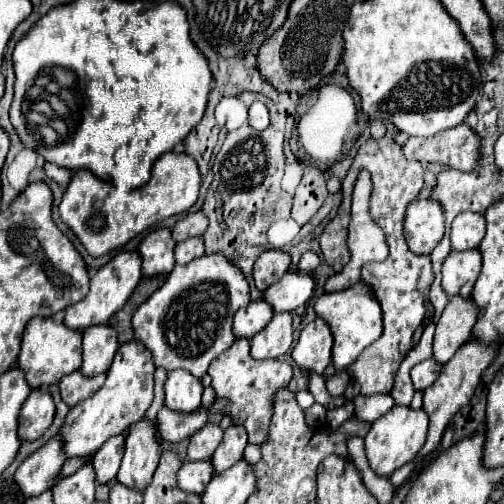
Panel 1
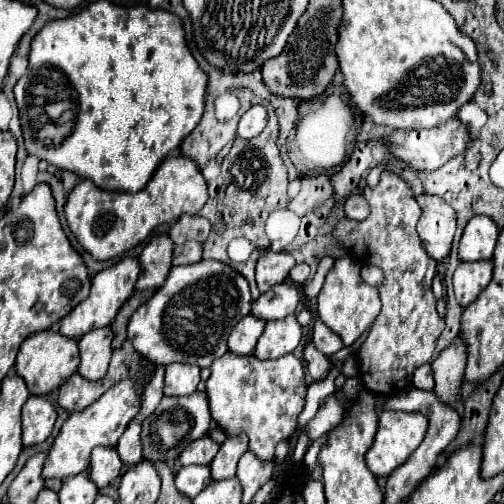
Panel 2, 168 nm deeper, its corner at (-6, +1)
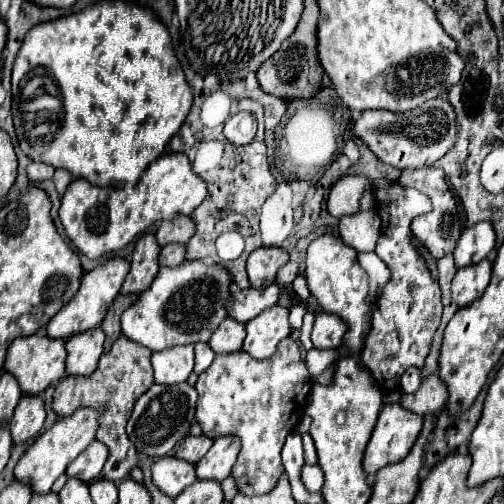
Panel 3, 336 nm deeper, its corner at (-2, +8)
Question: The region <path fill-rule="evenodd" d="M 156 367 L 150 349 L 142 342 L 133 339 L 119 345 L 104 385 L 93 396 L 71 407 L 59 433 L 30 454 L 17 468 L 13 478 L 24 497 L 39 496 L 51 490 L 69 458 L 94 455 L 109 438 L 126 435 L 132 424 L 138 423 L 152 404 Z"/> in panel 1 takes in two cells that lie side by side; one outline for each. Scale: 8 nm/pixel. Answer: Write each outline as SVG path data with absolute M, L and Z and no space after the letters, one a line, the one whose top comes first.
M133 339L119 345L112 366L106 373L104 385L93 396L71 407L59 429L69 458L94 455L106 440L113 436L126 435L132 424L138 423L145 416L152 404L153 374L156 367L150 349L142 342Z
M61 434L52 436L41 448L30 454L15 472L15 482L18 483L24 497L39 496L55 486L56 478L62 472L64 464L69 459L64 448Z

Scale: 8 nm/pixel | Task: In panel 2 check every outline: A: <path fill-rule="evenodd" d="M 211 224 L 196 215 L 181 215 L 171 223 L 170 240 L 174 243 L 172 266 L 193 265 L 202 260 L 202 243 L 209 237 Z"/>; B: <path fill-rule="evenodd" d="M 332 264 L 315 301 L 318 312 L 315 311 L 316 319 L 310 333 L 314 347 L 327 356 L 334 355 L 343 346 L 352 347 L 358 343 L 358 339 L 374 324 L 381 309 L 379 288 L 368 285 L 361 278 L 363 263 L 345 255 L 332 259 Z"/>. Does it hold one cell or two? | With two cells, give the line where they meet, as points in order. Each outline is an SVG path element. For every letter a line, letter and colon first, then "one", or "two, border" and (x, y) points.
A: two, border (201, 244), (190, 239), (174, 246)
B: two, border (316, 317), (341, 340), (343, 345)

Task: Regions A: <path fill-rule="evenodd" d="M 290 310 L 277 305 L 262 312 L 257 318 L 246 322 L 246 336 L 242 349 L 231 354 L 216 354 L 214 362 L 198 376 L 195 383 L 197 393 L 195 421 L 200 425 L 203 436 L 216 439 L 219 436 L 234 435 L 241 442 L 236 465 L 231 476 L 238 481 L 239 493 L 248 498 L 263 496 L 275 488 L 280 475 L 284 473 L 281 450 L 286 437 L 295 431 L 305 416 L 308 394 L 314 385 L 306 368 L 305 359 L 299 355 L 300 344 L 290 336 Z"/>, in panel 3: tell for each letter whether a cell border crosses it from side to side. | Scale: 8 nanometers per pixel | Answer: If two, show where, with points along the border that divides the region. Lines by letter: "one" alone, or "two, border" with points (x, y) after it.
A: two, border (288, 338), (285, 338), (269, 356), (263, 359), (253, 357), (247, 351), (241, 349)

